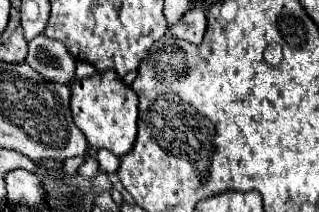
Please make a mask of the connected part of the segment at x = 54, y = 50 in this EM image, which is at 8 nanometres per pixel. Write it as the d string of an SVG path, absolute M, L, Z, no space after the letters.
M38 35L28 43L26 63L42 73L44 79L56 83L70 83L76 67L76 59L68 53L68 49L46 35Z

